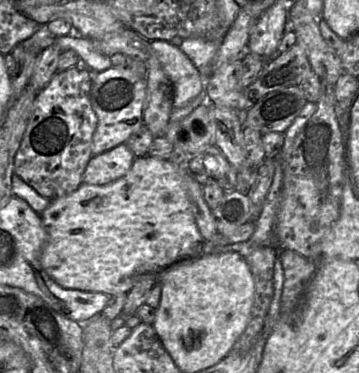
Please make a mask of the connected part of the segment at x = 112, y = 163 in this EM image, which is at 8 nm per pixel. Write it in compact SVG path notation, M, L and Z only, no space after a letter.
M126 144L93 156L85 168L83 183L106 185L116 181L130 170L135 159Z

